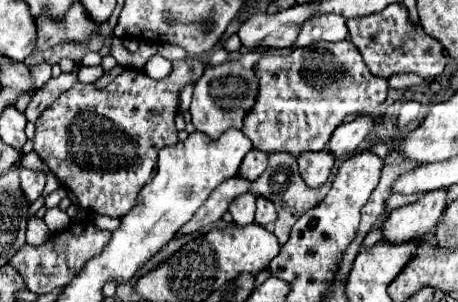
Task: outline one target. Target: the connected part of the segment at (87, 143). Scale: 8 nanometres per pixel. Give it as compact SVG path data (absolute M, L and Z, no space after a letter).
M186 57L174 61L170 75L164 79L152 79L140 69L128 67L104 89L98 89L94 83L76 83L36 119L34 151L48 165L50 173L58 177L60 185L78 197L78 203L84 209L90 209L96 215L124 217L136 205L140 189L154 177L158 151L178 141L178 131L174 127L174 115L178 113L178 93L184 85L194 85L202 77L202 71L202 61Z

